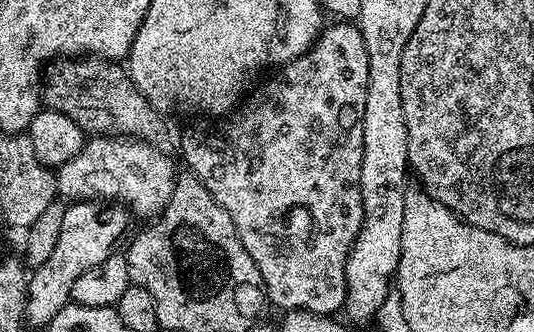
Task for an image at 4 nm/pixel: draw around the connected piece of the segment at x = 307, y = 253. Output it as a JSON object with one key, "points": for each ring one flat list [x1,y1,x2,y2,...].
{"points":[[347,20,332,21,319,34,319,39,301,56,278,67,270,75,268,82,260,81,240,101,239,105,216,124,212,130,191,130,183,138,183,158,187,161,186,169,209,188,213,200,229,212,229,220,237,228,237,236,241,244,245,244,245,252,253,256,253,264,257,264,262,287,268,303,280,306,280,311,308,310,314,314,335,316,343,309,343,301,347,295,345,288,345,260,351,245,355,243,357,232,363,219,363,201,361,200,361,160,363,159,363,121,365,120,365,92,369,84,369,56,365,52,365,40,361,36,358,25]]}

